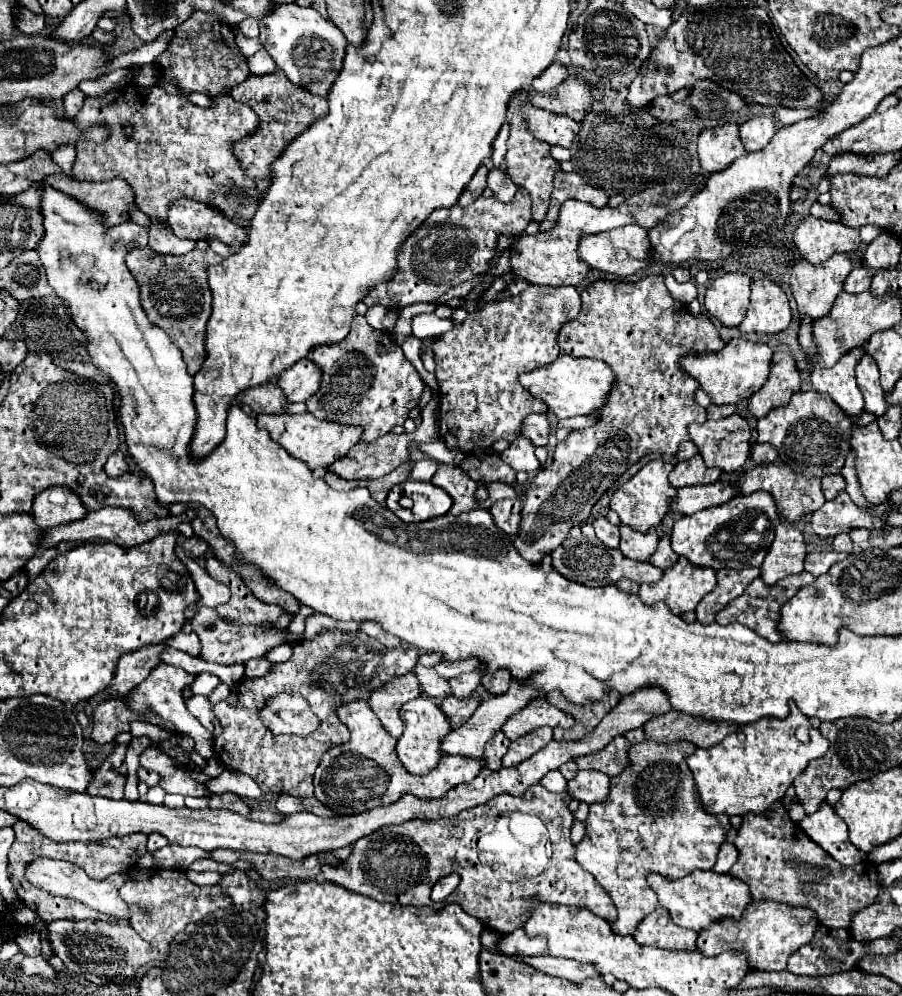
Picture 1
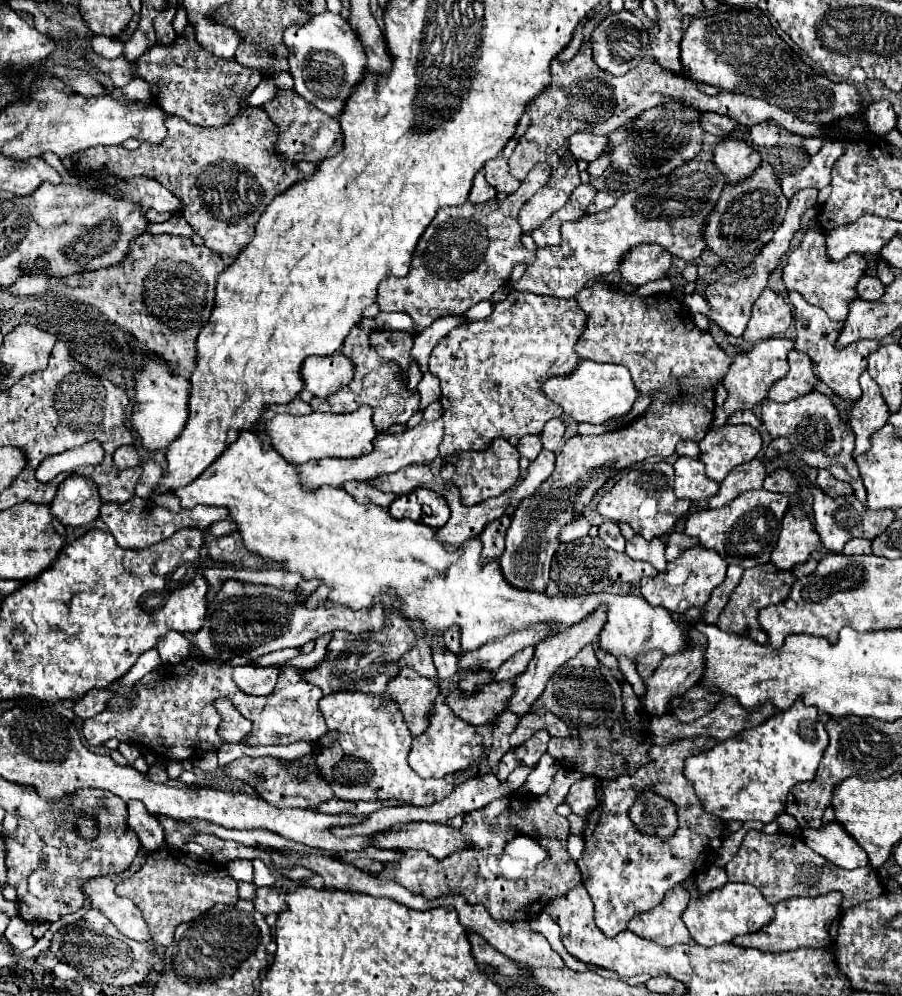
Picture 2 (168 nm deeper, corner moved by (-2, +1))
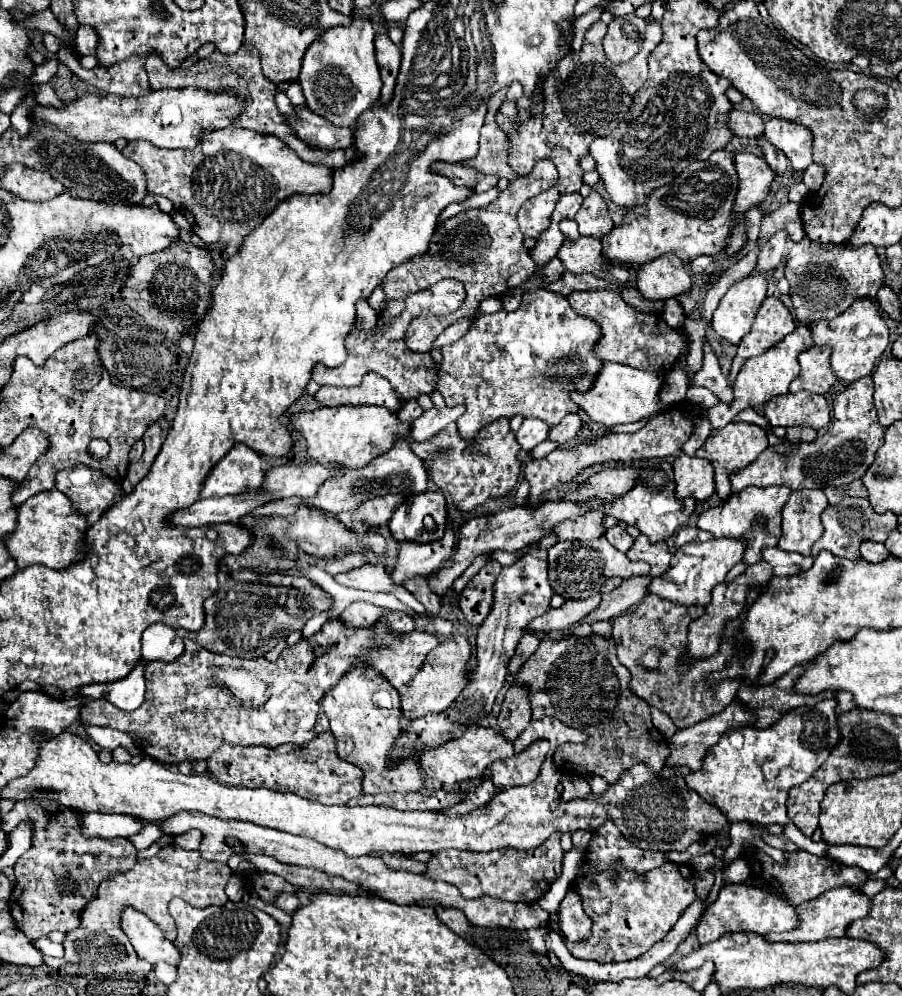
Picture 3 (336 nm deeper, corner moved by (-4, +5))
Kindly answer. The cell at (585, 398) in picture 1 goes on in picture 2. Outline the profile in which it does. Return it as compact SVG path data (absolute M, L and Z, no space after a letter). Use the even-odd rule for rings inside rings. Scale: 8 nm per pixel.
M581 361L573 373L565 377L551 377L541 385L541 391L553 399L557 405L563 407L563 411L573 417L577 423L587 421L587 423L597 423L601 425L603 421L611 417L621 417L625 415L633 401L637 399L637 389L631 381L631 373L621 367L621 365L609 365L609 363L595 363L595 361Z

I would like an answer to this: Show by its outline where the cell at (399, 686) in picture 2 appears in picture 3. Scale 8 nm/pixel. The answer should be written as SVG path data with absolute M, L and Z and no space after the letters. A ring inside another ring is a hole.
M461 633L447 637L443 643L439 643L425 659L423 667L419 669L419 673L413 677L413 681L409 683L407 693L401 697L401 709L405 713L405 717L409 721L423 717L427 713L441 713L445 711L455 699L457 695L467 687L467 675L471 673L471 645L469 639Z

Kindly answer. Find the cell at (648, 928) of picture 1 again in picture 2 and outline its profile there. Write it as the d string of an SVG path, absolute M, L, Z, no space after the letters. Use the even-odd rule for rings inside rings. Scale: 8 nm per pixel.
M679 885L673 887L661 905L647 913L639 913L629 921L629 931L637 933L643 939L655 941L663 947L671 947L677 943L689 943L689 931L681 921L681 913L689 903L689 893Z

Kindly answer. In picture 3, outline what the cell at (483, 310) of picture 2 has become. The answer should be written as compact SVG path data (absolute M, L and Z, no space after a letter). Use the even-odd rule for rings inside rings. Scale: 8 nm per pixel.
M519 289L507 291L505 297L503 297L503 309L505 309L505 311L515 311L515 309L519 309L521 299L523 299L523 293L521 293Z

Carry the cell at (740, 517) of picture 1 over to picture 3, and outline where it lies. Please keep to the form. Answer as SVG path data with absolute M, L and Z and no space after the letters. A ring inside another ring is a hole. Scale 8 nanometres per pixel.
M779 485L779 487L747 487L735 495L729 497L729 501L725 501L723 505L705 511L699 521L697 527L703 531L709 531L713 537L733 537L733 539L745 539L747 541L747 551L745 551L745 565L753 565L761 559L761 553L757 549L751 547L751 543L763 541L761 547L765 545L777 545L779 537L781 537L781 509L787 503L791 495L791 489ZM767 523L767 525L765 525ZM773 527L773 531L769 531ZM759 531L767 531L771 535L771 539L763 539L759 537ZM759 537L759 539L757 539Z

